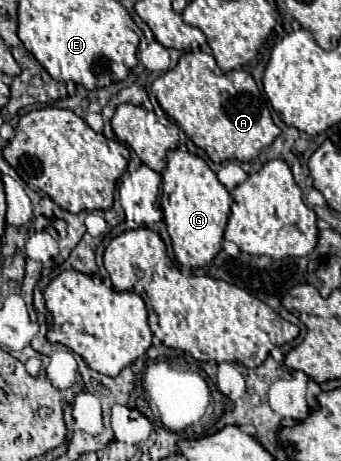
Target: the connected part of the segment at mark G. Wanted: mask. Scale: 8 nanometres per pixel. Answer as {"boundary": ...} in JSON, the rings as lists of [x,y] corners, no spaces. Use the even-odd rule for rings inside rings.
{"boundary":[[[170,150],[166,154],[168,166],[162,172],[162,214],[172,238],[172,250],[180,266],[202,268],[208,266],[222,250],[224,228],[230,214],[232,198],[220,184],[208,164],[190,152]]]}

